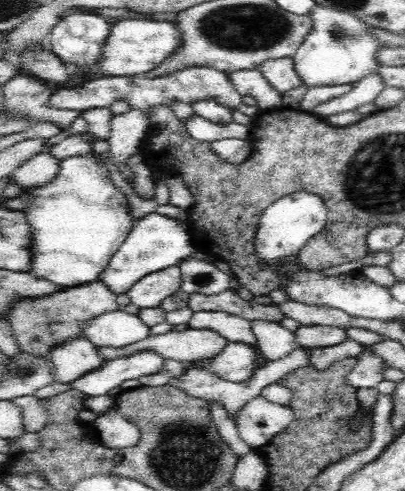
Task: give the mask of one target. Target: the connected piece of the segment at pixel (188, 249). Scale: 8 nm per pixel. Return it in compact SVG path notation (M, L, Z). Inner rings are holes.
M158 211L145 214L133 222L131 232L118 251L112 256L109 266L100 274L98 281L104 282L116 294L126 294L128 289L148 274L160 272L179 263L199 250L192 243L188 222L180 222Z

